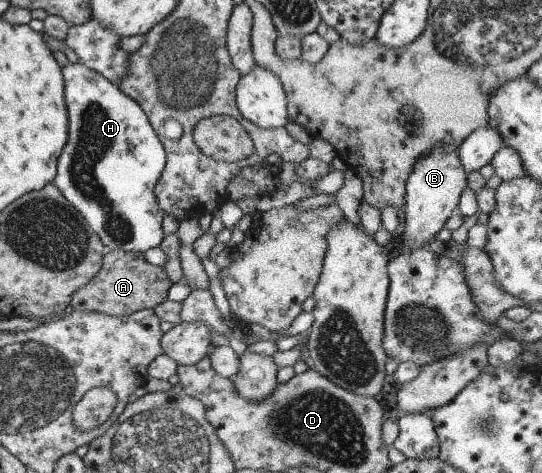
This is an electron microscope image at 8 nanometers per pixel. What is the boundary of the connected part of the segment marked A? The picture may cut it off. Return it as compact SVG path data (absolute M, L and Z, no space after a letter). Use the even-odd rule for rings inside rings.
M106 250L100 270L72 294L69 305L74 311L96 311L119 317L158 306L166 300L170 285L165 270L146 262L142 253Z

